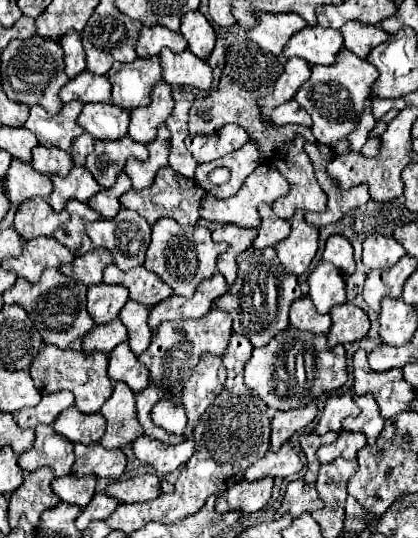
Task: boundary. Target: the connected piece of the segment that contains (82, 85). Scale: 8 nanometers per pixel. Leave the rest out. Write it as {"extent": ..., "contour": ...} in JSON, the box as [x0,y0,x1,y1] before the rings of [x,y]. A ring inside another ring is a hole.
{"extent":[61,71,111,103],"contour":[[[89,71],[79,73],[61,89],[61,101],[81,103],[107,103],[111,99],[111,83],[105,75],[93,75]]]}

